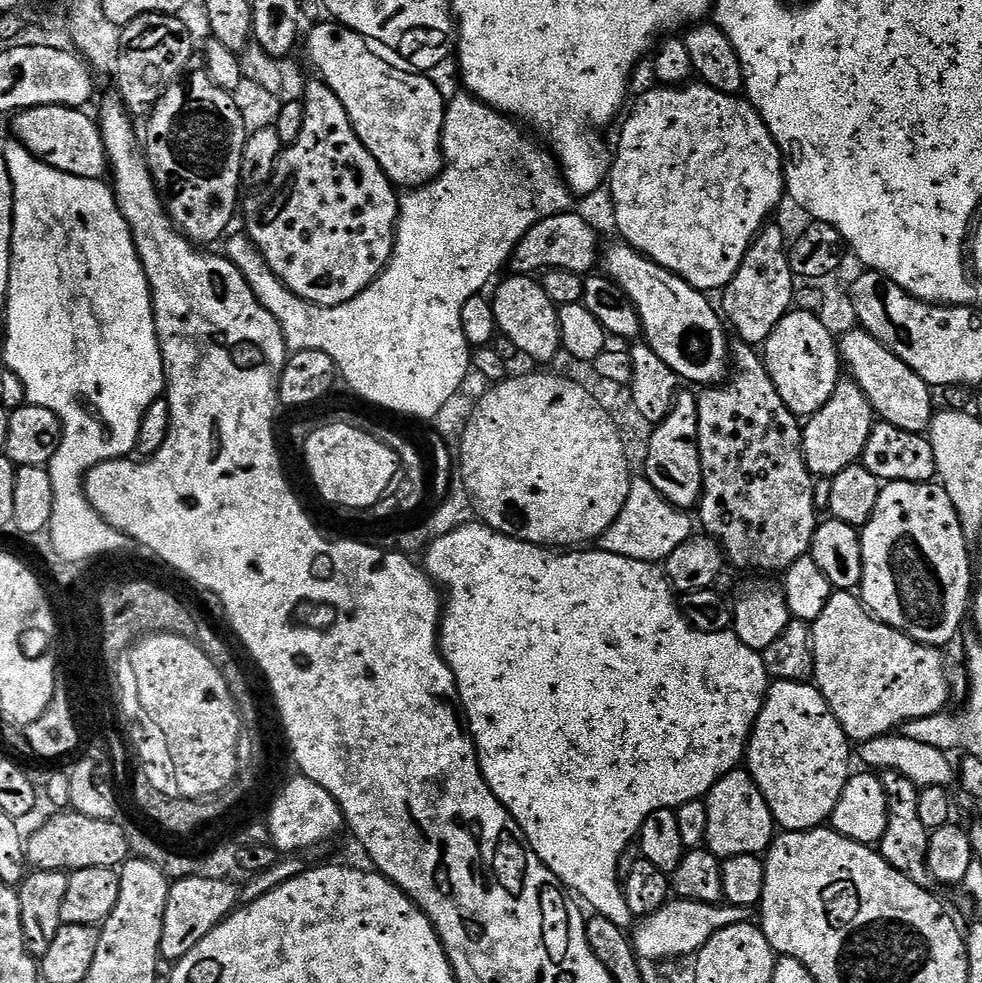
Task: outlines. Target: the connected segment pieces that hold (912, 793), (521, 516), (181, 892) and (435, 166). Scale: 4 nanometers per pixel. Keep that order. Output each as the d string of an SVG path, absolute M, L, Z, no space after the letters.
M897 772L883 773L884 789L888 799L888 821L886 822L886 834L882 834L878 851L880 856L892 867L898 870L910 882L926 889L933 887L934 881L928 869L928 838L930 829L922 826L918 819L918 794L920 789L910 778L906 778Z
M533 374L493 383L488 393L482 398L482 402L478 402L466 426L466 434L460 443L458 455L460 455L458 465L461 468L461 476L479 519L495 532L512 536L515 540L525 540L527 544L538 544L549 550L572 550L577 546L587 545L584 544L587 540L595 541L612 525L614 518L618 518L622 506L626 506L626 494L630 494L630 486L634 479L634 472L629 467L624 453L620 430L615 428L610 414L590 394L586 394L582 386L576 385L574 381L559 374L553 374L553 376Z
M190 876L182 877L169 887L160 943L160 954L165 961L175 962L190 954L190 950L194 950L194 946L198 946L198 942L210 934L210 930L214 930L227 916L232 915L240 904L240 888L232 883L231 879Z
M327 23L318 25L309 34L308 60L320 71L317 72L319 79L338 94L338 102L342 102L354 134L358 134L362 146L370 150L370 158L378 162L388 181L400 190L420 188L436 179L444 171L444 150L440 147L440 139L444 136L446 96L440 93L433 77L404 66L395 68L390 61L379 56L381 53L362 34L350 30L345 24Z

